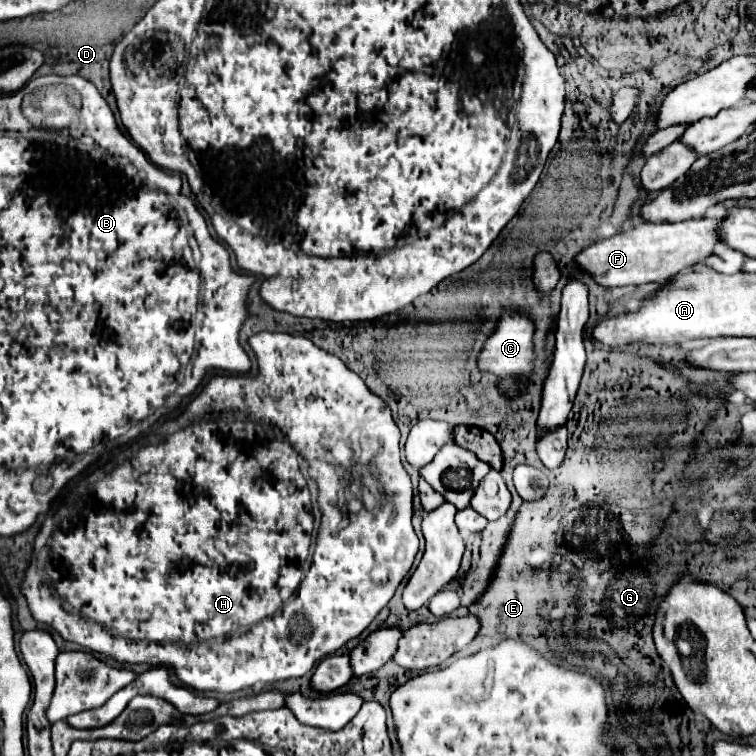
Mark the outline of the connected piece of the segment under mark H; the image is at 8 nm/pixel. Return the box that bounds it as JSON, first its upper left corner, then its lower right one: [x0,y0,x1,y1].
[22,332,418,693]

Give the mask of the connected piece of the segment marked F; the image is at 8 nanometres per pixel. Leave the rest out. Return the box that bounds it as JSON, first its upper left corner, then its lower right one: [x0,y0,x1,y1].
[576,217,722,287]

